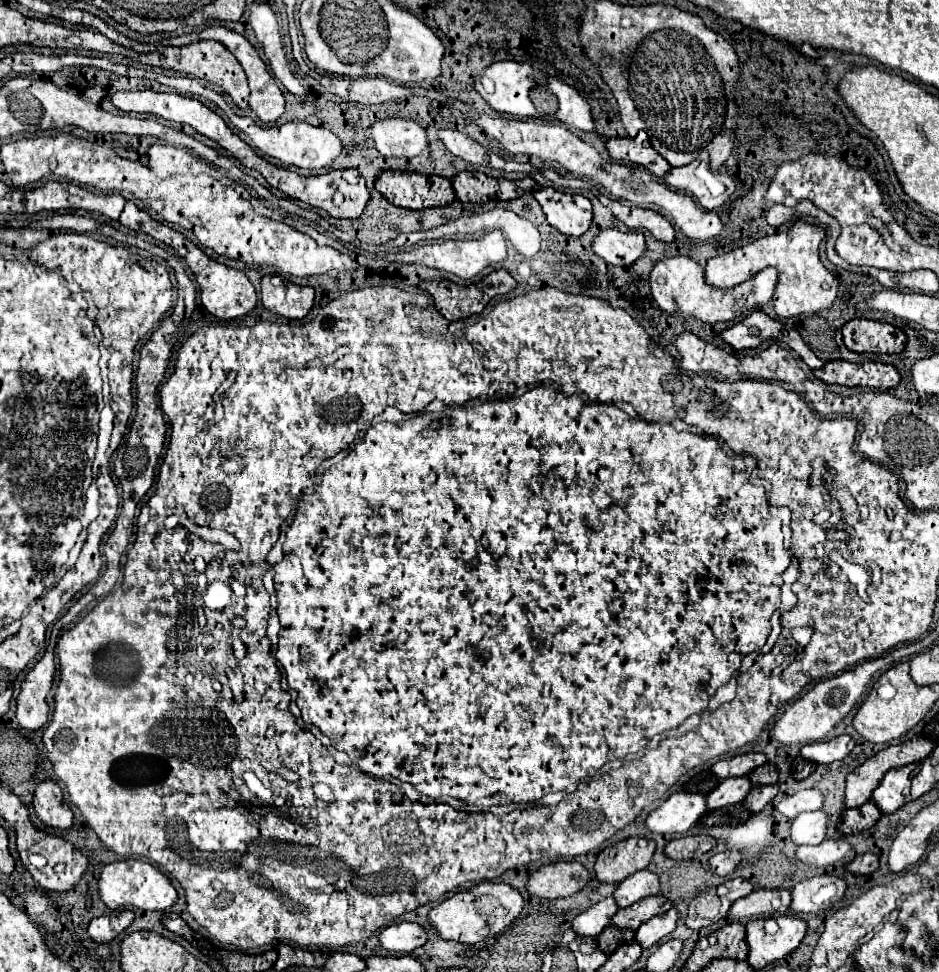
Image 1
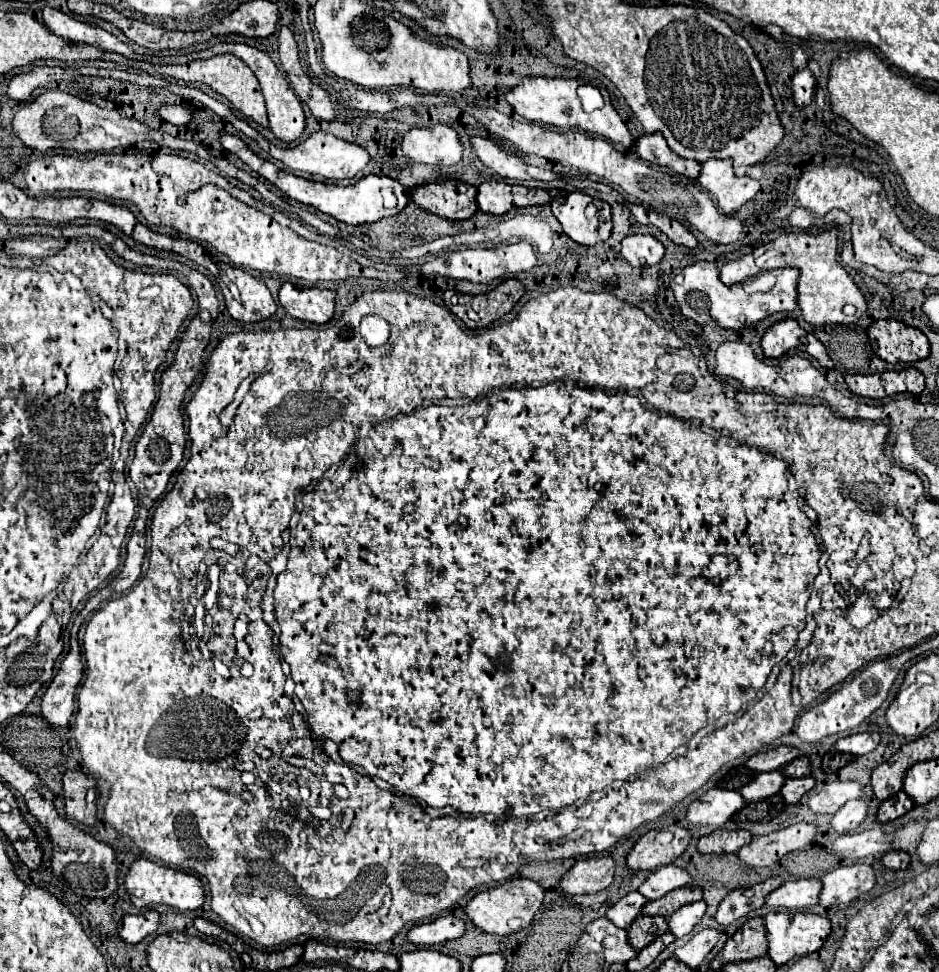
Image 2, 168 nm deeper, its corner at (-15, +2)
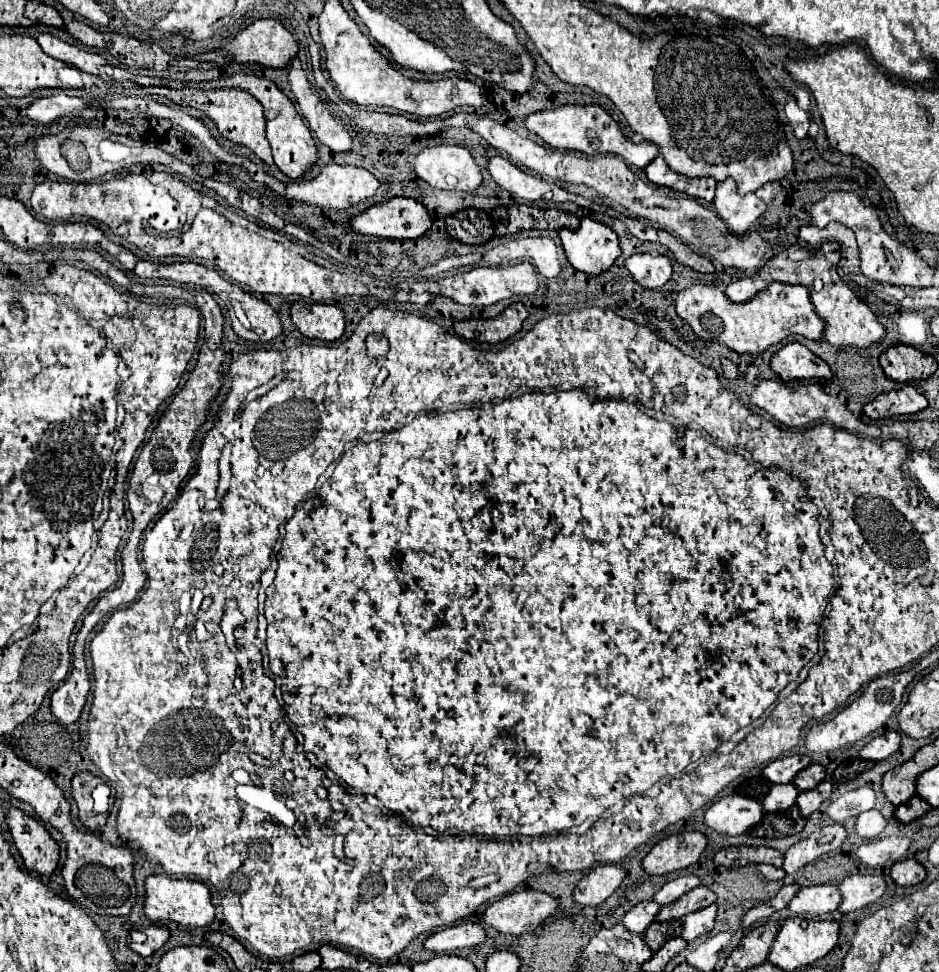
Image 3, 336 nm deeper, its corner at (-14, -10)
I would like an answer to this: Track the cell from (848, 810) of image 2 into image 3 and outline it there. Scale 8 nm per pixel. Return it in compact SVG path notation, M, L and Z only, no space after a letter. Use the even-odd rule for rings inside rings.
M878 810L862 812L856 820L856 832L862 838L876 838L886 828L886 818Z

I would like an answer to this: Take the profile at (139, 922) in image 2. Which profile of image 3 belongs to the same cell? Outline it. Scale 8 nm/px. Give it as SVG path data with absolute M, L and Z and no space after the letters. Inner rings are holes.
M150 924L150 926L146 928L146 934L148 934L148 940L146 940L144 944L136 944L136 942L130 944L130 948L132 948L134 952L138 952L140 956L152 956L152 954L154 954L156 950L160 950L160 948L166 944L166 940L170 938L168 928L166 928L166 926L160 926L160 924Z

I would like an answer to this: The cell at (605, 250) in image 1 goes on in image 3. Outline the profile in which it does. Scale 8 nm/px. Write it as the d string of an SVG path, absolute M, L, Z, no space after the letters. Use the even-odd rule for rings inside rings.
M634 254L626 260L626 268L634 280L648 290L660 290L672 276L672 264L666 256Z

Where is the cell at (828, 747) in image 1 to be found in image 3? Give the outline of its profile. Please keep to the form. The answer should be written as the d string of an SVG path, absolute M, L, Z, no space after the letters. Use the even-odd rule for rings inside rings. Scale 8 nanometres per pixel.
M888 730L886 734L874 738L860 750L860 758L864 760L886 760L900 748L900 734L896 730Z

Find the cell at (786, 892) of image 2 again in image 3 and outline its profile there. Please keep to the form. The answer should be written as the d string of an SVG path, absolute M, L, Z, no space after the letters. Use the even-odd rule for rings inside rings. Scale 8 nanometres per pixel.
M820 884L820 886L802 888L788 908L796 916L820 916L820 914L836 912L840 902L842 902L842 894L836 884Z

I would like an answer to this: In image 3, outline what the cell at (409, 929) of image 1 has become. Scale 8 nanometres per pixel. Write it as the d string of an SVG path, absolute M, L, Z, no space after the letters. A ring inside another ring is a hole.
M458 924L444 928L436 934L432 934L426 942L424 948L432 952L454 952L458 948L472 948L478 946L480 942L486 940L486 932L481 924Z

